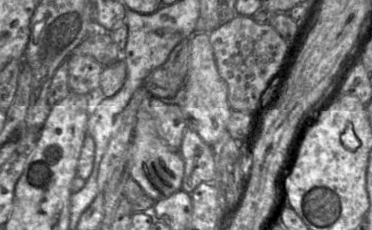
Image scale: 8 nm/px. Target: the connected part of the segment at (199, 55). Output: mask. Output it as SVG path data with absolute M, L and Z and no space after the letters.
M195 32L190 37L190 61L184 86L177 91L174 98L161 100L178 104L187 119L188 127L193 128L210 146L230 136L227 131L231 116L228 87L218 72L208 32Z

